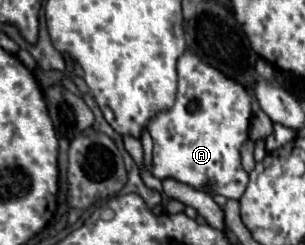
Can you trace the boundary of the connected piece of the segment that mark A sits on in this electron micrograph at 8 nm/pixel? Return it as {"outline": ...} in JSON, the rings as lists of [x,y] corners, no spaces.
{"outline":[[[184,52],[178,60],[178,94],[176,104],[170,112],[162,112],[156,118],[150,120],[150,136],[154,140],[154,152],[152,152],[152,174],[158,180],[174,178],[182,184],[188,184],[190,188],[208,192],[212,196],[222,194],[226,198],[238,200],[246,186],[248,186],[248,172],[240,164],[240,146],[248,138],[248,126],[252,118],[252,98],[240,84],[234,80],[228,80],[226,76],[220,76],[216,68],[208,68],[198,56],[192,56],[192,52]]]}

